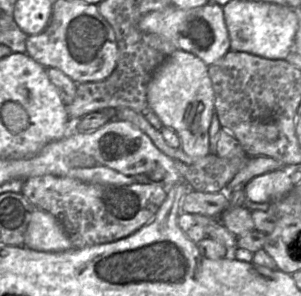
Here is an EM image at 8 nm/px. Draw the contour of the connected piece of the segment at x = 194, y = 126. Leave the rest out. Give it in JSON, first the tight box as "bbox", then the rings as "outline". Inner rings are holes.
{"bbox":[147,50,215,157],"outline":[[[175,50],[153,72],[147,85],[147,101],[164,127],[173,130],[180,138],[180,148],[191,157],[205,157],[209,154],[209,128],[215,113],[214,91],[208,74],[208,67],[196,55]]]}

